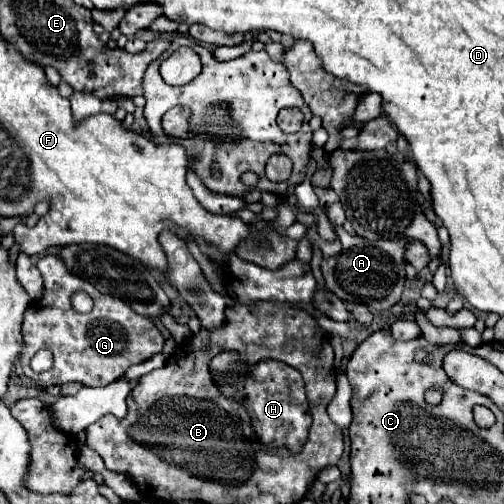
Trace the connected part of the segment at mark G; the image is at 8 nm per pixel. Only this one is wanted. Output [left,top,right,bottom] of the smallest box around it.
[21,255,165,387]

